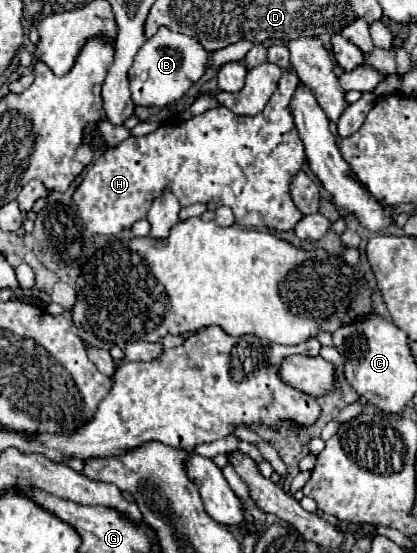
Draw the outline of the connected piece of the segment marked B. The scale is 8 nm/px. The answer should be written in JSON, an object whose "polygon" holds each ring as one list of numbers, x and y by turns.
{"polygon":[[161,27,153,37,143,43,129,69,129,87,133,103,143,107,165,107,181,99,187,89,197,83,207,71,207,61,209,53,195,39]]}

